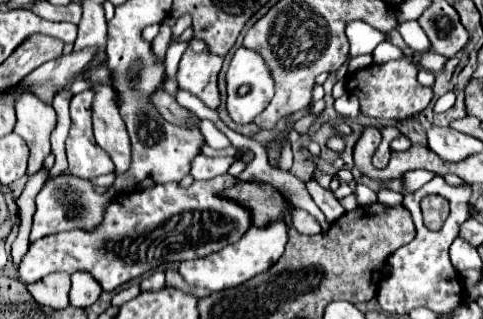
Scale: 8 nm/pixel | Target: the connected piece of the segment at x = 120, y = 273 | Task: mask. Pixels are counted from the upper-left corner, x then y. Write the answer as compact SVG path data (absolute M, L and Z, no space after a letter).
M229 174L219 176L217 180L203 180L203 182L193 182L189 188L181 188L179 184L155 184L151 188L141 188L139 192L121 192L115 202L109 202L103 212L103 222L95 230L79 230L73 228L69 232L59 232L53 236L45 236L41 240L35 240L25 258L19 264L19 278L23 282L37 282L45 278L47 274L53 272L89 272L105 292L115 290L117 286L149 272L151 268L157 268L165 262L183 262L183 260L193 260L193 258L203 258L211 252L217 252L225 248L227 244L237 242L251 226L251 214L231 202L217 198L213 194L237 184L237 180Z

